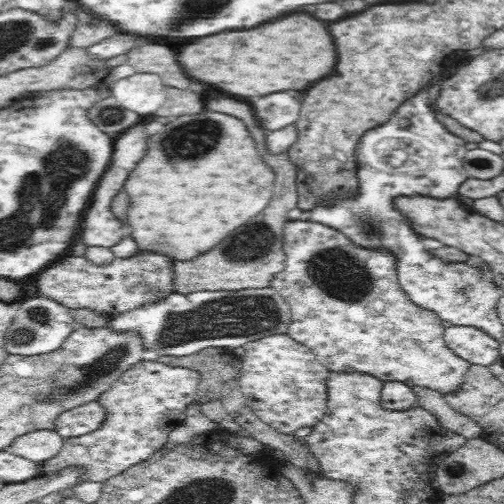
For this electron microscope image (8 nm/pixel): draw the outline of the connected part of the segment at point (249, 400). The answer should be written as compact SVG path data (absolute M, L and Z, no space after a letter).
M270 334L243 344L245 354L241 360L240 370L235 376L234 387L246 406L264 423L283 433L291 433L304 426L314 426L327 413L328 396L326 367L318 362L316 355L302 343L295 342L286 334Z

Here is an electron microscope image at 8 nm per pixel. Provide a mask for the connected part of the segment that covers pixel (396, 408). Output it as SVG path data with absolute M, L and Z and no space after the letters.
M383 382L378 406L386 413L408 413L419 408L416 393L402 382Z

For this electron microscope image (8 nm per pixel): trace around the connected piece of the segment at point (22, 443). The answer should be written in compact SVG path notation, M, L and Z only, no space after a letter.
M39 430L17 436L4 450L32 462L43 464L54 458L62 448L63 440L54 430Z

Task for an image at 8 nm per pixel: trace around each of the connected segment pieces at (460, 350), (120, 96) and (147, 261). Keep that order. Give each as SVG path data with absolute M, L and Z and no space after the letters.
M450 326L443 338L450 349L468 363L491 366L499 359L501 340L484 330L470 326Z
M132 74L117 79L112 94L122 110L153 116L165 98L165 86L154 74Z
M137 253L129 260L112 261L103 268L91 264L84 257L64 258L62 262L38 273L38 290L43 297L62 303L69 309L94 309L116 314L146 301L164 298L171 292L172 262L150 253Z

